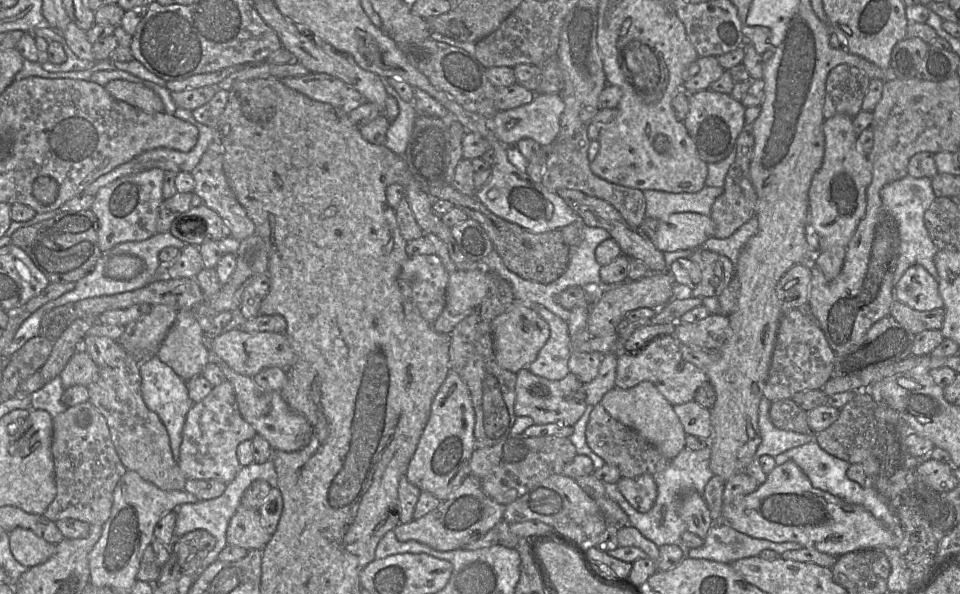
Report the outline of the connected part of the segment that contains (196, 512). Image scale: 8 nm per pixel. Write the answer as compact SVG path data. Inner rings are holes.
M271 459L262 464L253 462L247 466L242 466L236 478L226 485L226 488L221 496L210 500L198 501L197 503L184 503L174 508L173 511L176 514L174 527L175 538L181 537L188 532L202 529L209 532L216 540L214 548L208 553L202 562L201 571L211 563L217 561L219 553L226 545L228 545L226 540L226 531L229 522L241 505L244 492L255 480L265 480L271 487L275 487L277 474L274 463Z

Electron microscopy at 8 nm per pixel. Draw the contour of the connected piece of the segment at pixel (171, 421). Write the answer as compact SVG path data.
M156 356L139 364L142 398L148 409L156 413L166 427L173 457L178 462L186 417L194 404L188 395L186 381L180 378L172 368L164 364Z

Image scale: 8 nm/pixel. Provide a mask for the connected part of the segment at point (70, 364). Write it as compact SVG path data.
M77 349L71 356L60 376L64 389L81 385L89 387L96 379L98 368L90 355L83 349Z

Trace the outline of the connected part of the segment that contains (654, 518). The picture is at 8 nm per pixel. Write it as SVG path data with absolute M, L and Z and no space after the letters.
M707 444L703 449L693 451L684 448L663 471L653 475L657 485L657 498L653 507L646 513L640 513L620 493L617 483L604 483L606 496L615 501L627 514L630 525L635 527L645 538L652 541L658 547L663 545L677 545L683 551L683 557L687 557L689 548L681 543L681 535L687 531L686 524L678 515L679 500L689 492L704 493L705 486L713 477L710 469L711 447Z

